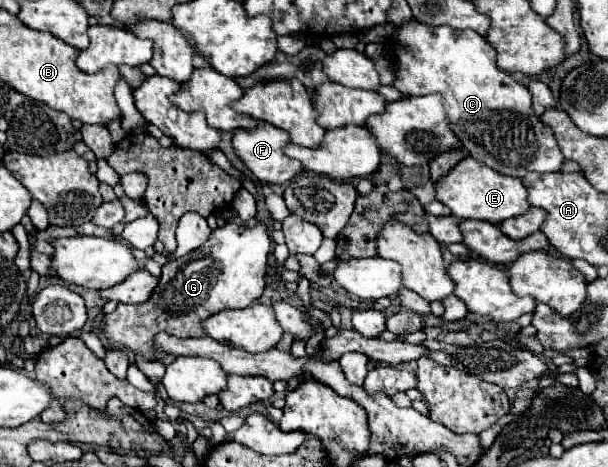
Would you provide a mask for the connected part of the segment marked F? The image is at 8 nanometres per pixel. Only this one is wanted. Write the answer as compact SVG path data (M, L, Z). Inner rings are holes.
M260 122L258 128L254 128L254 130L234 130L234 140L232 140L232 146L234 146L238 158L264 184L284 184L288 180L292 180L294 176L302 174L302 162L292 160L284 154L284 148L288 144L290 144L290 136L284 130L274 128L266 122Z

